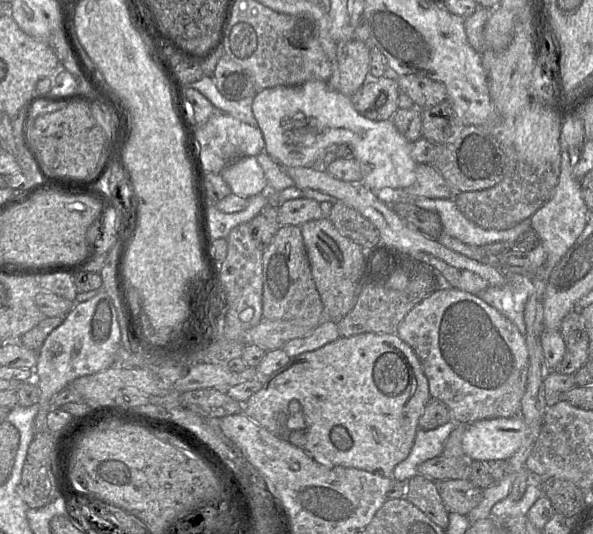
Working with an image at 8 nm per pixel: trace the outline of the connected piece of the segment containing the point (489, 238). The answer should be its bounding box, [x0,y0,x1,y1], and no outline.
[412,197,532,246]

